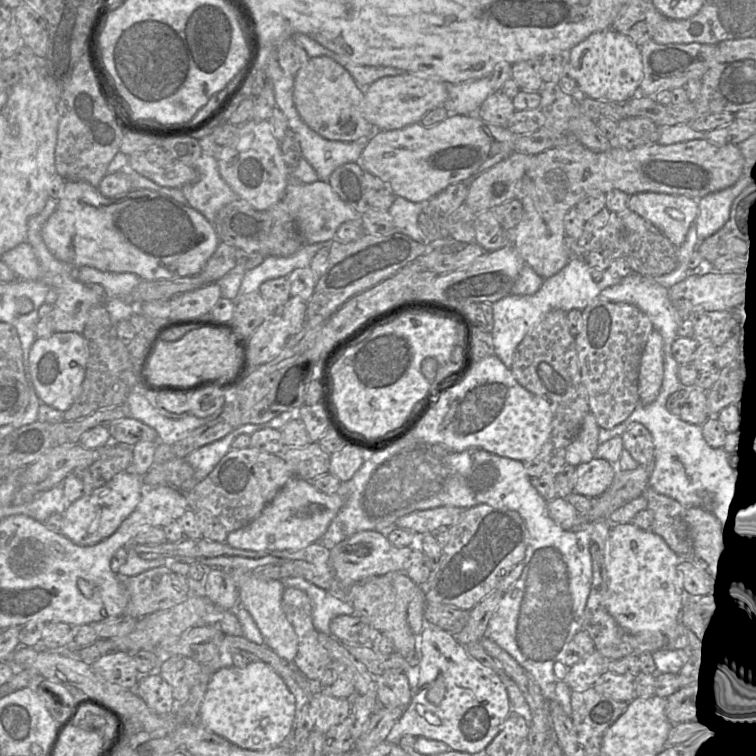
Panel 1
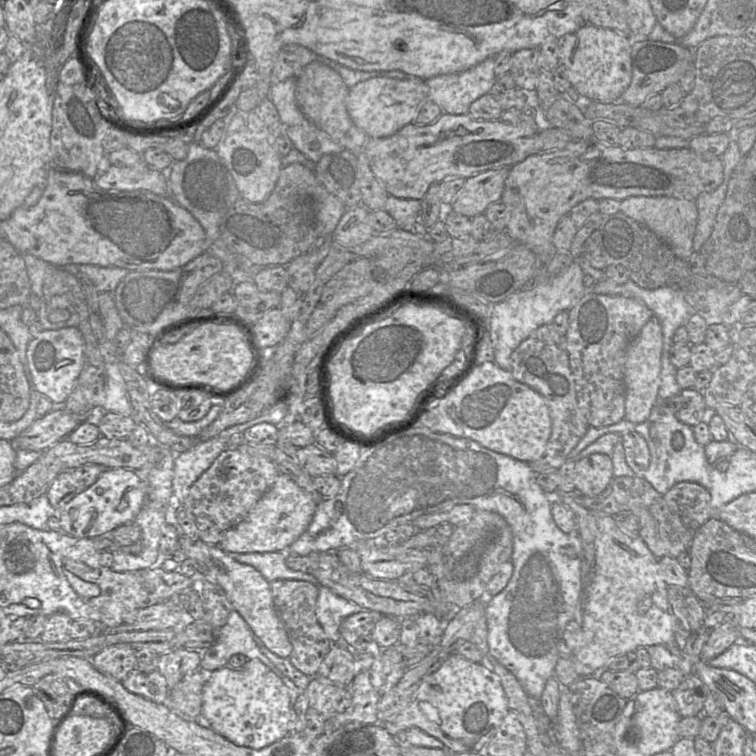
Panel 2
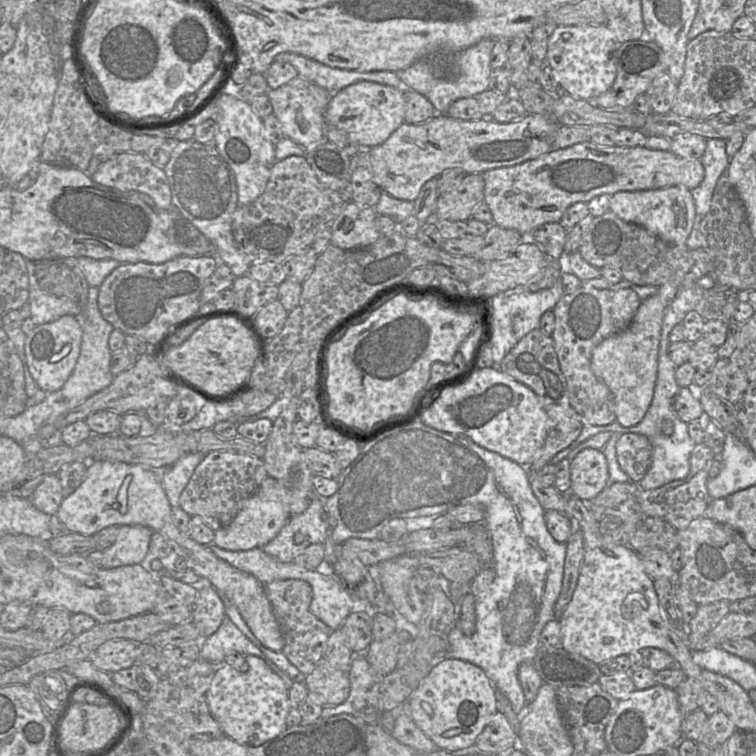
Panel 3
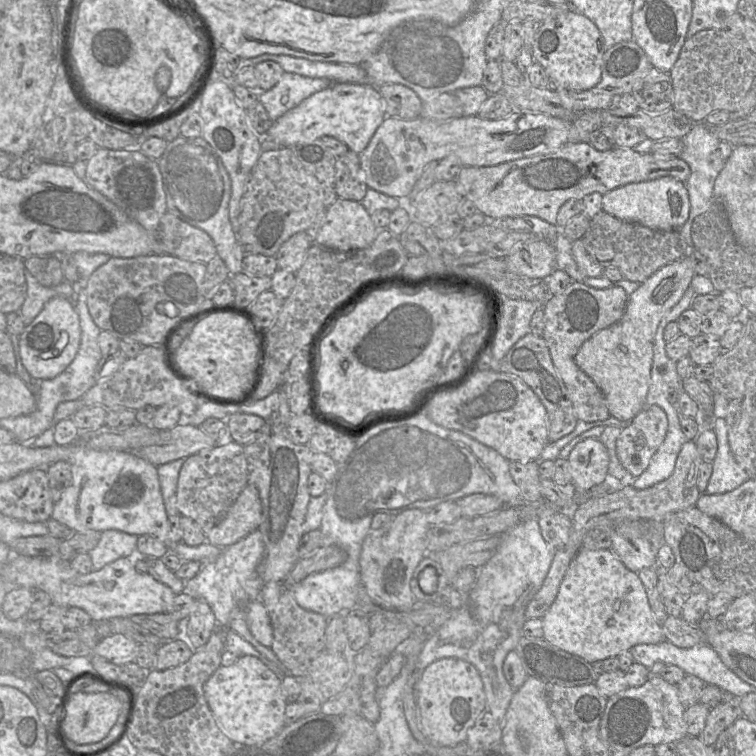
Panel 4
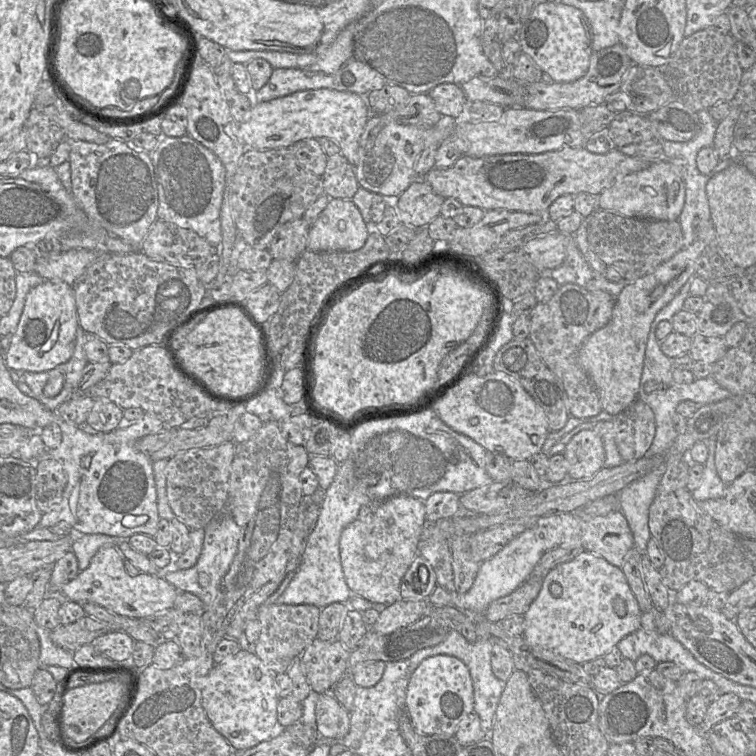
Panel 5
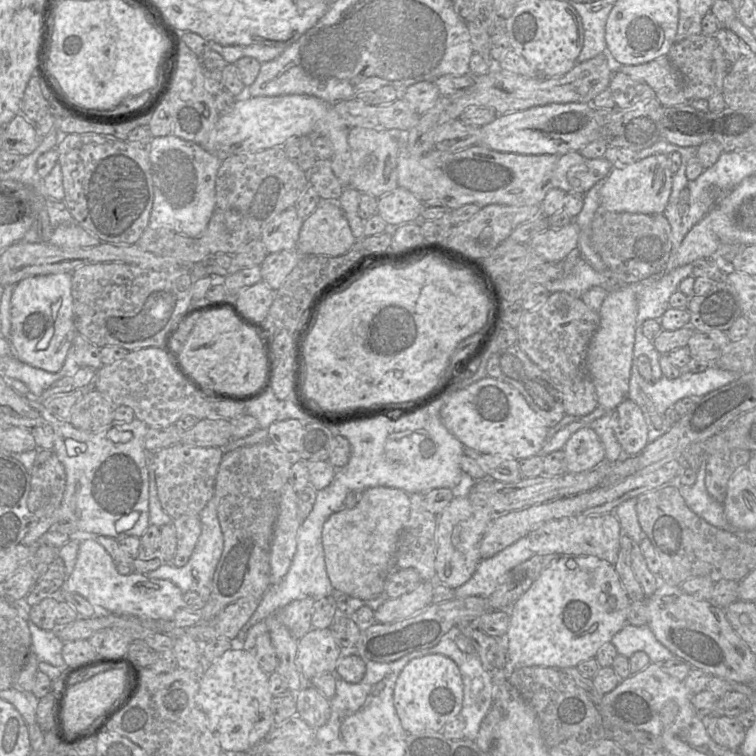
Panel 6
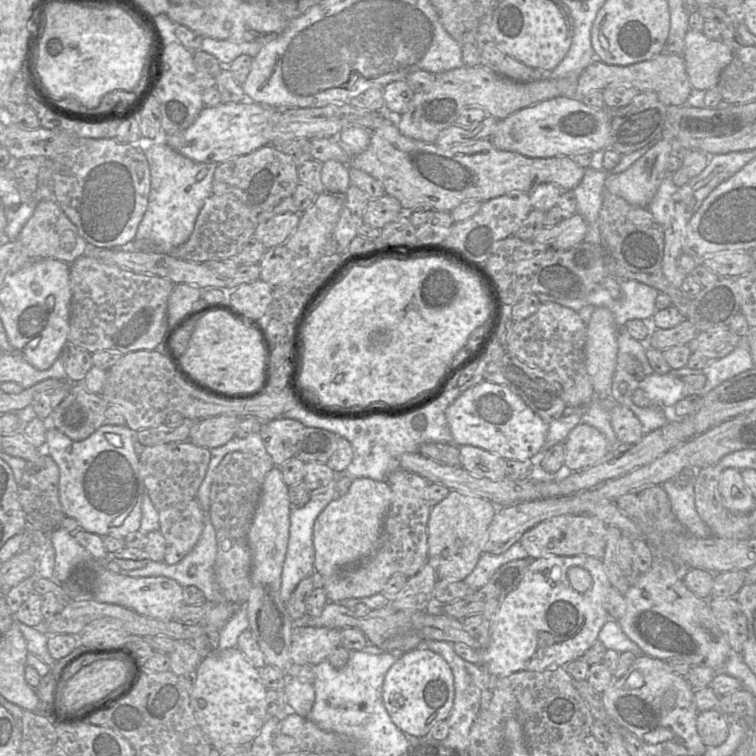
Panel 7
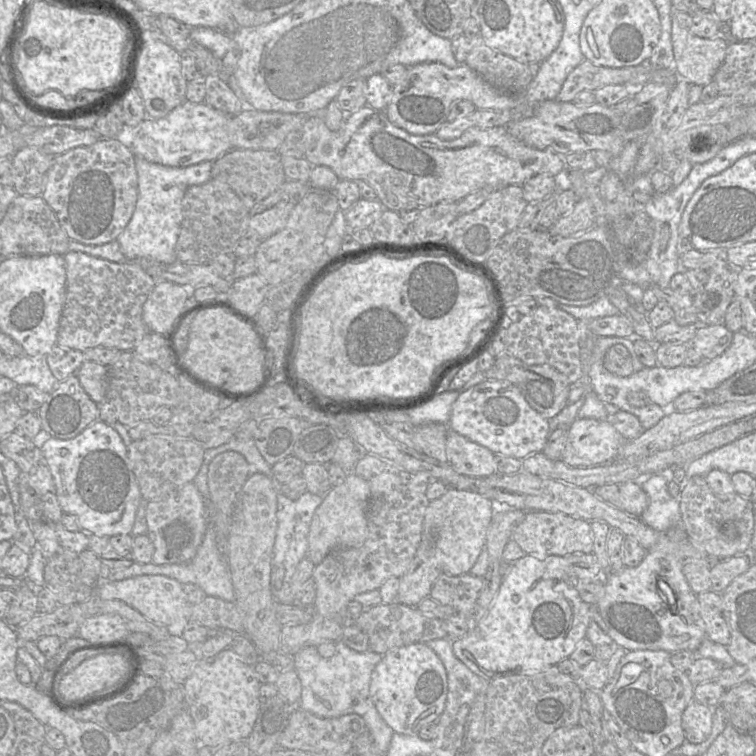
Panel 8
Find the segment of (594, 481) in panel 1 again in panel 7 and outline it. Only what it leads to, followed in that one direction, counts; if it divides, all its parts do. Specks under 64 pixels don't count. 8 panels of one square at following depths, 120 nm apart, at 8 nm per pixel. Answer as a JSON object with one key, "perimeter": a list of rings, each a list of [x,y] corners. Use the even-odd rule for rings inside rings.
{"perimeter":[[[580,423],[567,436],[564,469],[579,471],[602,461],[611,450],[605,436],[595,427]]]}

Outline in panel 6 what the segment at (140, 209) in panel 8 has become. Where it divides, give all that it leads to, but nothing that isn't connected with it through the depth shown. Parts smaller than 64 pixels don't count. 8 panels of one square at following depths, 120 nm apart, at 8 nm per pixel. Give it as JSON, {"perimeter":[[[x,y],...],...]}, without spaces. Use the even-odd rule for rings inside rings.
{"perimeter":[[[174,135],[153,137],[148,147],[154,185],[149,228],[167,228],[187,237],[200,236],[216,205],[216,178],[221,158],[197,143]]]}

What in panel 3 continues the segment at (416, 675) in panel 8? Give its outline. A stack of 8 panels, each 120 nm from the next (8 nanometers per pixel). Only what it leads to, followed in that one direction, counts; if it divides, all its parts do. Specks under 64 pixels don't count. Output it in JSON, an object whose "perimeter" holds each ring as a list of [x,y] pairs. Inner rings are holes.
{"perimeter":[[[447,658],[434,665],[407,701],[407,713],[416,726],[437,745],[438,749],[449,752],[475,745],[477,737],[497,711],[496,688],[486,672],[462,659]]]}

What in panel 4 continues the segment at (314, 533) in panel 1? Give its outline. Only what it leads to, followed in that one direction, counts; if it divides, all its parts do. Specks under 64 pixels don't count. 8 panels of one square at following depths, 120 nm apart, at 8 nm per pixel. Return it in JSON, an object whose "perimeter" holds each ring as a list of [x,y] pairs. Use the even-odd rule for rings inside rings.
{"perimeter":[[[248,484],[222,519],[208,532],[207,542],[225,548],[255,531],[261,520],[261,502],[254,485]]]}

